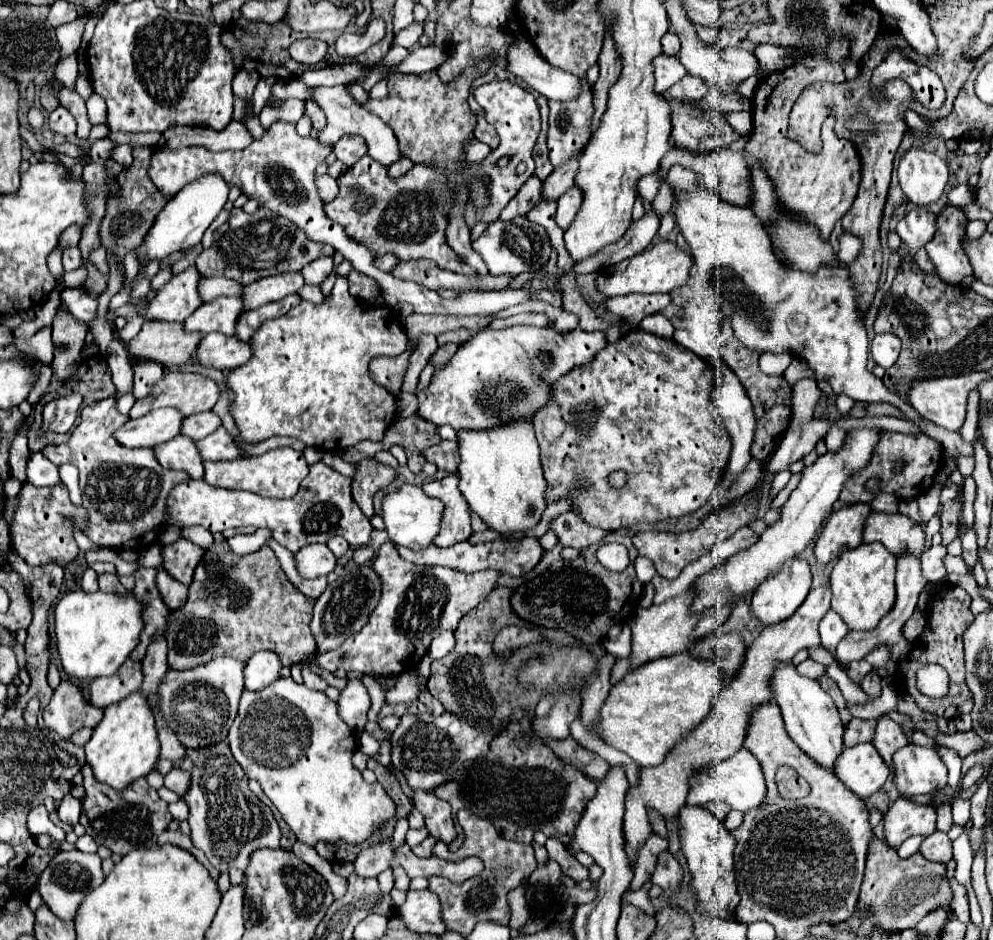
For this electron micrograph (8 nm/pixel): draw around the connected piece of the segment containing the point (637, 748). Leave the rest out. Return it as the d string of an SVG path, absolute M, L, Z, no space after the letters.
M691 652L649 662L629 672L609 690L601 708L601 738L609 746L629 754L639 766L657 766L687 732L695 730L705 720L721 688L723 672L717 664L699 660L691 656Z

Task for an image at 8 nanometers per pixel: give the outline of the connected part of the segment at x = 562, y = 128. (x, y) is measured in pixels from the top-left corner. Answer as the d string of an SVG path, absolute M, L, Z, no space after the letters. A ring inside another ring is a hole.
M583 88L583 96L575 100L549 100L547 148L553 166L577 156L589 142L589 122L593 114L591 88Z

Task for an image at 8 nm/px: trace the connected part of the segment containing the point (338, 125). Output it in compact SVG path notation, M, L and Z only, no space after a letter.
M349 84L343 86L333 86L333 88L315 88L315 102L325 110L327 114L327 126L319 132L319 140L325 144L335 144L343 134L361 134L367 144L369 144L369 156L385 166L389 166L391 162L399 160L401 152L397 148L397 138L393 134L393 130L375 114L371 114L369 110L365 110L349 92L347 92Z

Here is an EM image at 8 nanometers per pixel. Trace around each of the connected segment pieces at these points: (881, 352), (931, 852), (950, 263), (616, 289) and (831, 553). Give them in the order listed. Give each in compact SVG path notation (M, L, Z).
M875 334L871 342L871 356L883 368L891 368L897 362L899 350L901 344L895 334Z
M935 830L931 836L927 836L921 844L921 850L923 856L931 862L943 862L947 864L951 858L953 858L953 850L951 850L951 840L945 832L939 832Z
M945 206L937 214L937 232L931 242L927 242L925 250L931 262L937 268L937 274L947 284L959 284L963 278L973 276L971 262L967 260L967 252L963 252L965 226L969 218L963 208Z
M659 240L651 246L651 250L643 250L641 254L603 268L597 278L597 288L605 296L621 296L621 294L651 294L651 292L673 292L675 288L683 286L689 280L693 268L691 254L681 250L675 242Z
M851 504L833 512L815 542L815 558L821 564L829 564L839 556L843 544L849 544L849 548L859 546L869 514L869 504Z

